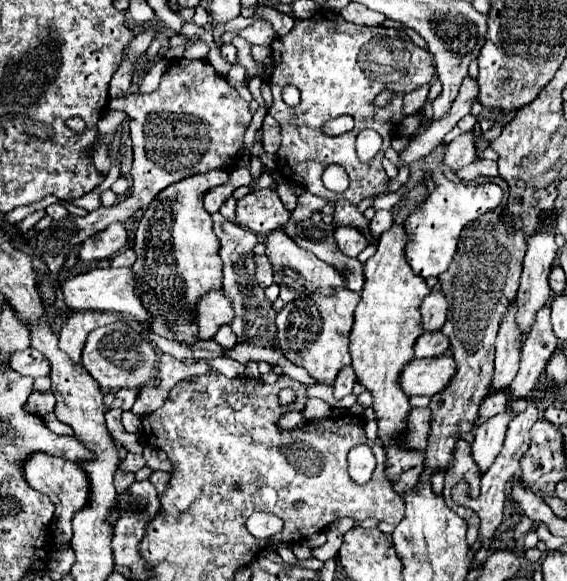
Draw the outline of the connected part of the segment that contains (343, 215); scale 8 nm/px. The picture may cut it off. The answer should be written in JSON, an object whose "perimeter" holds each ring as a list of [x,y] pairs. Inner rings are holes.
{"perimeter":[[[339,200],[337,206],[335,206],[335,214],[333,214],[333,226],[335,228],[339,228],[339,226],[367,228],[369,220],[349,200]]]}

